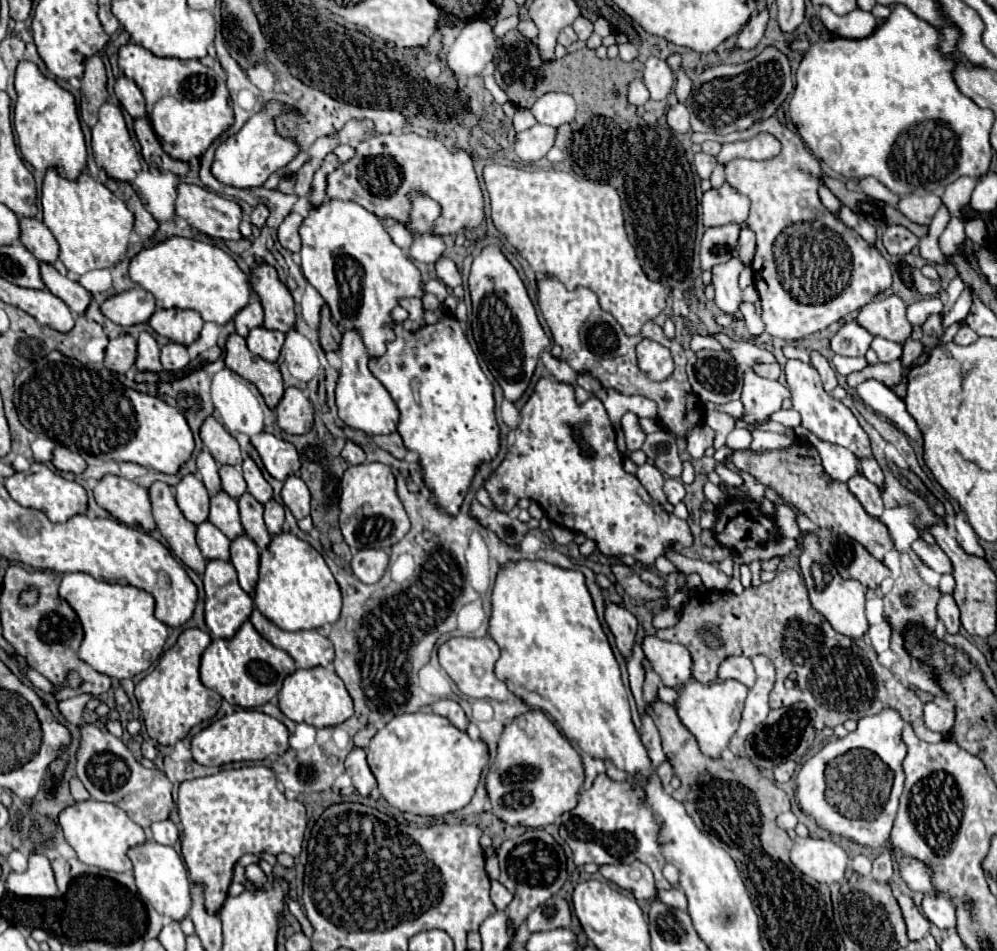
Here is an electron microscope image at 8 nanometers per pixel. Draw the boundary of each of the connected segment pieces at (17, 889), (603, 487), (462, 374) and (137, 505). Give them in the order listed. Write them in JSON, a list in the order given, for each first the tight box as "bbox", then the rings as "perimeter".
[{"bbox":[7,852,57,898],"perimeter":[[[39,852],[31,854],[27,872],[9,874],[7,890],[17,896],[37,896],[37,898],[57,896],[55,874],[53,874],[53,868],[51,868],[47,856],[43,856]]]},{"bbox":[485,376,693,564],"perimeter":[[[541,376],[519,414],[521,422],[515,430],[515,442],[507,448],[505,460],[485,480],[485,490],[497,510],[511,512],[517,500],[529,498],[547,512],[545,516],[553,524],[559,524],[571,532],[581,532],[587,540],[593,540],[601,554],[613,558],[631,554],[643,564],[653,564],[655,558],[661,556],[671,544],[691,546],[693,538],[687,522],[679,520],[675,514],[667,514],[655,500],[651,500],[639,480],[623,470],[623,456],[615,444],[615,430],[601,400],[591,398],[579,404],[575,400],[573,384],[559,382],[553,376]]]},{"bbox":[369,310,499,514],"perimeter":[[[449,310],[437,320],[437,324],[425,324],[415,332],[405,330],[403,324],[397,322],[391,324],[391,328],[395,332],[395,340],[387,342],[387,352],[381,358],[369,360],[369,368],[391,394],[401,412],[397,432],[401,434],[403,444],[419,454],[431,498],[449,514],[455,514],[467,494],[477,466],[485,460],[495,458],[499,452],[499,426],[493,414],[493,386],[483,374],[479,360],[467,342],[463,328],[459,326],[459,320]]]},{"bbox":[93,474,155,532],"perimeter":[[[107,474],[97,482],[93,494],[97,504],[119,522],[127,526],[141,526],[145,532],[155,530],[149,492],[137,482]]]}]

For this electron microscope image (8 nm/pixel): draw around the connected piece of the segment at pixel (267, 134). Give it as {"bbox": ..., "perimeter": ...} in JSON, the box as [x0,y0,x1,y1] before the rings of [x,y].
{"bbox":[213,102,299,188],"perimeter":[[[269,102],[259,114],[251,116],[247,120],[247,124],[231,138],[227,138],[215,152],[215,162],[213,162],[213,176],[229,186],[237,186],[237,188],[253,188],[253,186],[261,186],[269,174],[273,174],[275,170],[281,170],[283,166],[287,166],[295,154],[299,152],[297,146],[293,144],[293,140],[277,136],[275,126],[273,126],[273,118],[281,112],[285,112],[287,108],[275,102]]]}

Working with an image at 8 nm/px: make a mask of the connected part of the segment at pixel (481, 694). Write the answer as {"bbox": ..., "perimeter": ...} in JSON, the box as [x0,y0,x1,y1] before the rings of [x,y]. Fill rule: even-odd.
{"bbox":[437,636,515,702],"perimeter":[[[457,636],[457,638],[449,638],[445,644],[439,646],[437,650],[439,656],[439,664],[441,668],[449,674],[449,678],[455,682],[455,686],[469,698],[489,698],[489,700],[497,700],[497,702],[505,702],[515,698],[507,686],[495,678],[493,674],[493,666],[499,658],[499,646],[493,642],[491,636],[483,636],[483,638],[465,638],[465,636]]]}

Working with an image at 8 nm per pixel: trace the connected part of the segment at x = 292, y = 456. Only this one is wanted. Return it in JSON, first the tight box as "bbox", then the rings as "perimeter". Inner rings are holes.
{"bbox":[251,432,301,480],"perimeter":[[[259,432],[251,438],[253,446],[257,448],[265,470],[275,480],[285,480],[289,474],[297,474],[301,468],[299,454],[291,442],[285,442],[271,432]]]}

